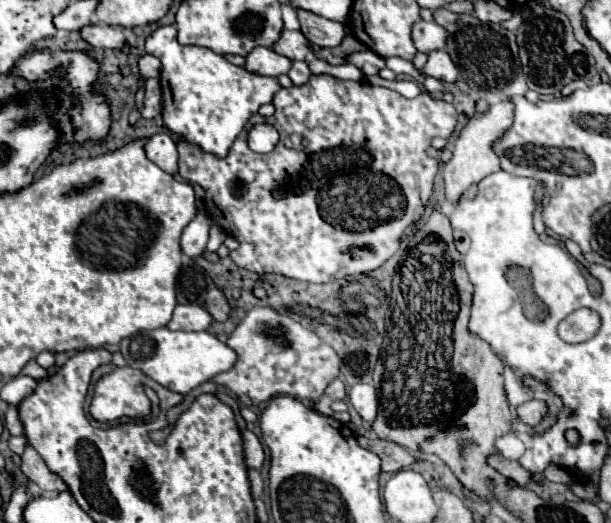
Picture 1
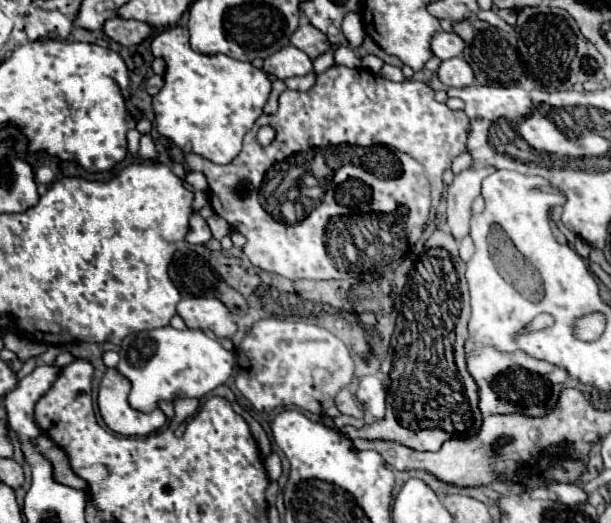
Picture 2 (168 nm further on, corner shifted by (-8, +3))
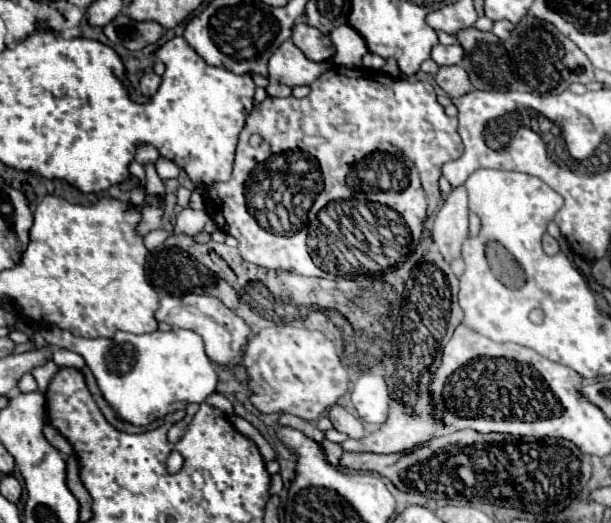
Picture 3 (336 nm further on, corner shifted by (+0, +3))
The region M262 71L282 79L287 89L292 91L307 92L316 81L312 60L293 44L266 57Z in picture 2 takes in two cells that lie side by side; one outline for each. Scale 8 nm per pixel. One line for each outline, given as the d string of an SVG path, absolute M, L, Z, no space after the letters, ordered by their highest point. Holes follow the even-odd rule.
M289 44L272 53L270 57L266 57L262 71L271 77L277 76L277 78L284 80L312 73L313 63L301 49Z
M312 72L305 76L291 77L284 79L283 83L287 86L287 89L292 91L307 92L316 81L316 75Z

